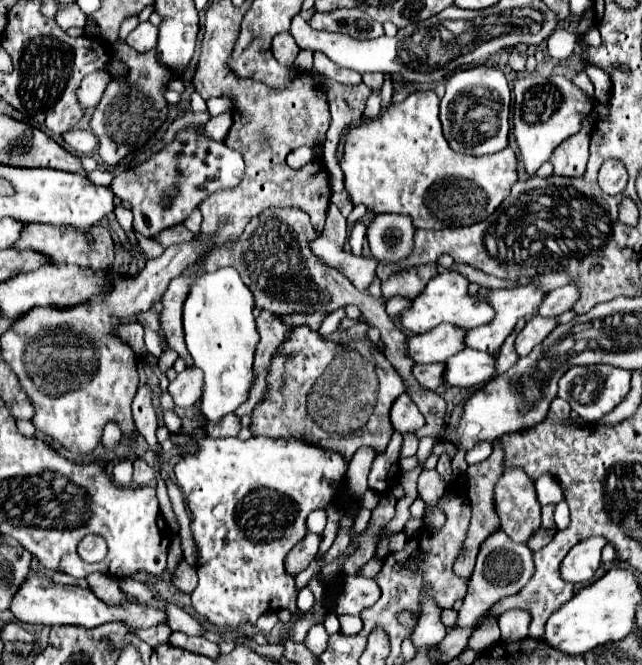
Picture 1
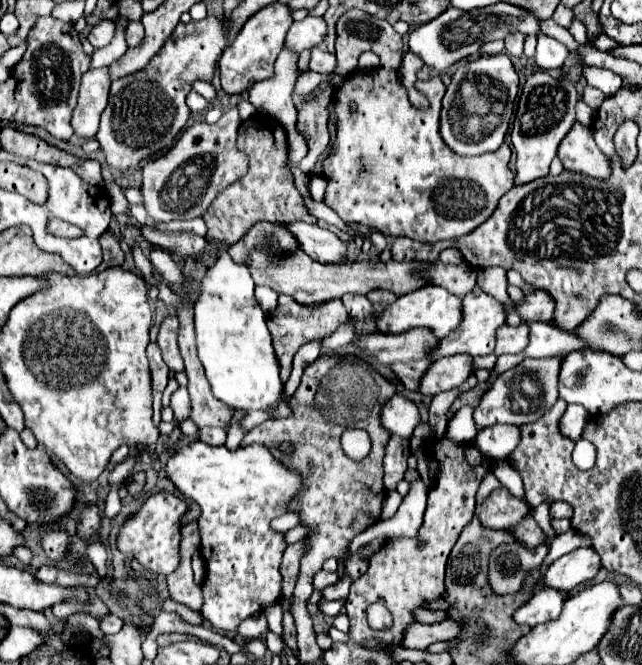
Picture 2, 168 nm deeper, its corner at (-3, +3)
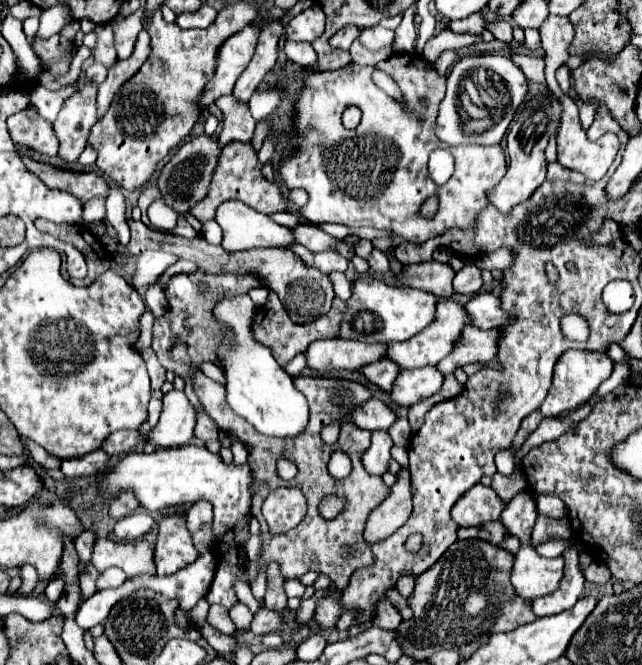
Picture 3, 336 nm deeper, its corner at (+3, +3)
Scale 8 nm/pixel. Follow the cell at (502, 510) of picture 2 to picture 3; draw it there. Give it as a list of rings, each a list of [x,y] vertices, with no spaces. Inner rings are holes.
[[[476,484],[470,488],[470,492],[466,492],[466,496],[462,496],[462,500],[458,500],[452,516],[460,526],[478,526],[500,520],[504,508],[504,500],[500,500],[500,496],[490,486]]]

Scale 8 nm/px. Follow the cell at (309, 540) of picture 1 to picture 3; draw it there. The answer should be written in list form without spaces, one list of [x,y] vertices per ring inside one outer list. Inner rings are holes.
[[[276,562],[268,564],[268,592],[264,598],[264,606],[276,612],[282,612],[286,608],[286,592],[284,592],[284,578],[280,574],[280,566]]]

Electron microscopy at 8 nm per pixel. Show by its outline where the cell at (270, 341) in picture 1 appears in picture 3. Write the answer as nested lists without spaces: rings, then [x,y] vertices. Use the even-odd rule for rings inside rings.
[[[270,292],[266,304],[264,304],[262,308],[258,308],[258,312],[256,312],[256,318],[254,318],[254,334],[258,336],[258,340],[260,340],[262,344],[268,344],[268,346],[272,348],[276,362],[278,362],[280,366],[286,366],[296,354],[304,352],[304,350],[310,346],[310,342],[322,340],[322,338],[336,338],[344,314],[346,314],[346,304],[344,304],[340,298],[334,298],[334,300],[332,300],[332,308],[330,308],[328,314],[320,316],[318,320],[314,320],[314,322],[310,322],[310,324],[296,324],[296,322],[292,322],[290,316],[286,314],[286,310],[284,310],[282,302],[278,300],[278,296],[274,296],[274,294]]]

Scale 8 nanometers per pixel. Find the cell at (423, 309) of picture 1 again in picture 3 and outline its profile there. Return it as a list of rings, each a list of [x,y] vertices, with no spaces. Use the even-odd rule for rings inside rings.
[[[358,278],[352,290],[352,298],[346,302],[346,308],[348,310],[342,320],[340,336],[362,340],[368,344],[408,340],[436,320],[436,296],[434,294],[416,290],[416,288],[388,286],[376,278],[370,278],[370,282],[364,282],[364,278]]]

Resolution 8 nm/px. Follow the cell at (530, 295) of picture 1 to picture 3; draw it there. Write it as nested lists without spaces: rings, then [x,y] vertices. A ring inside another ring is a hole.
[[[440,298],[438,300],[438,320],[434,320],[434,324],[426,328],[426,332],[420,332],[418,336],[412,336],[410,340],[388,344],[388,358],[394,360],[400,368],[422,368],[426,364],[438,364],[442,358],[446,358],[454,350],[466,326],[470,326],[470,316],[464,304],[454,302],[452,298]]]

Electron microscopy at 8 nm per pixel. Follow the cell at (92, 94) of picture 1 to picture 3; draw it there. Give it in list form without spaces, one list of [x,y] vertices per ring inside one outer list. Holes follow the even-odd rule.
[[[84,82],[82,88],[64,102],[54,122],[60,138],[58,156],[66,162],[74,162],[88,144],[90,130],[96,124],[96,90],[98,86],[94,82]]]

